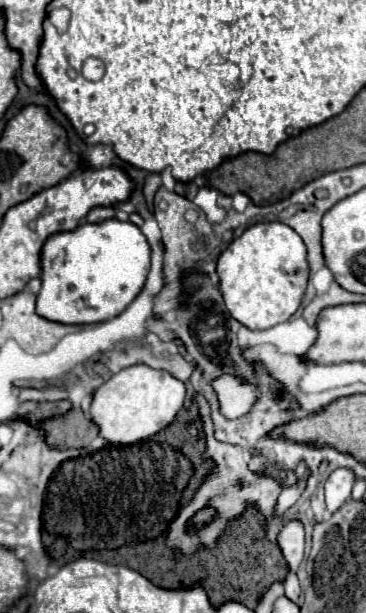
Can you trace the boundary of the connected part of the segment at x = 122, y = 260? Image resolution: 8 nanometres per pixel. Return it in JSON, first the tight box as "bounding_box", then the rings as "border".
{"bounding_box":[37,221,151,325],"border":[[[127,221],[83,223],[75,231],[51,235],[41,251],[41,291],[37,313],[67,325],[89,325],[117,317],[143,289],[151,267],[151,247],[141,229]]]}

